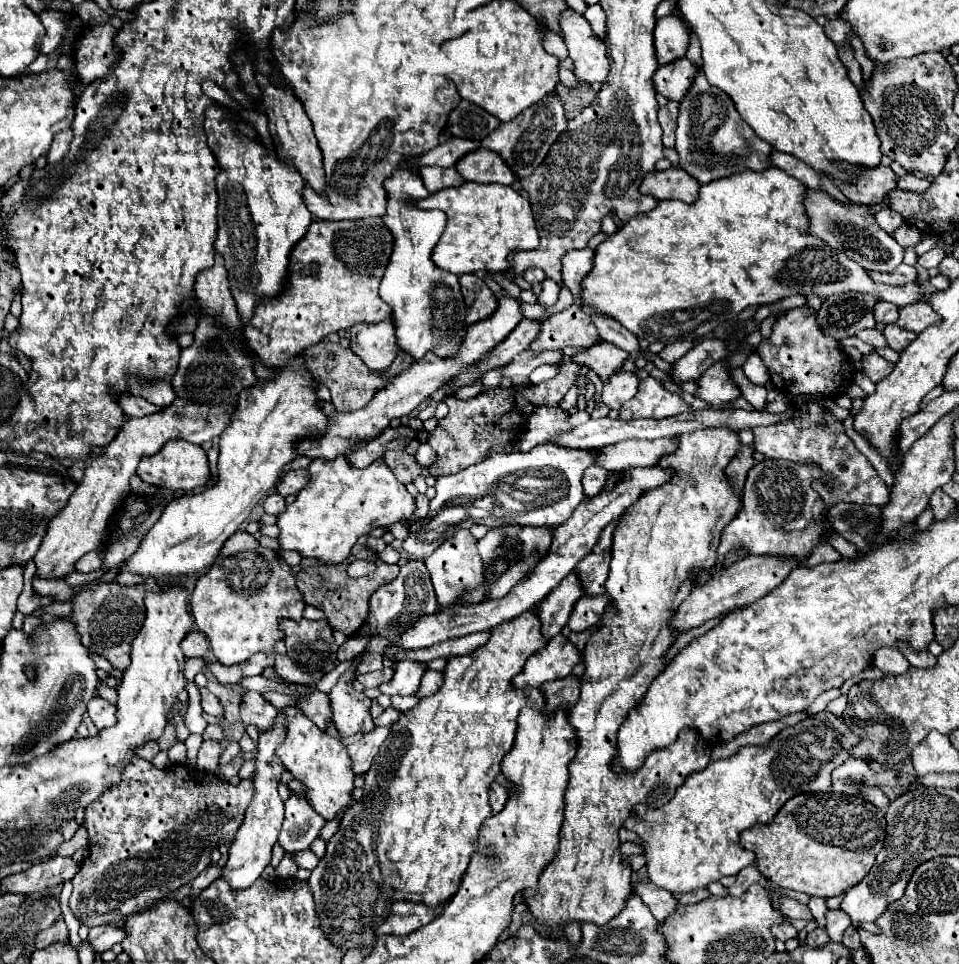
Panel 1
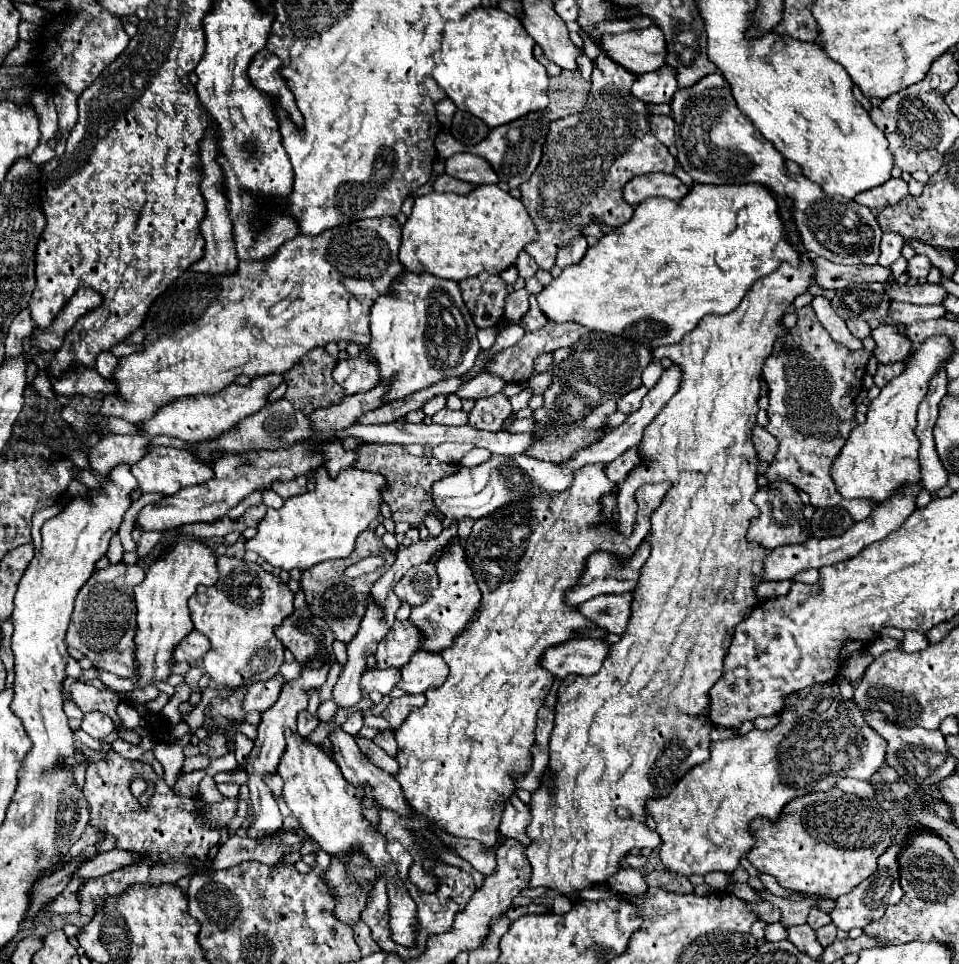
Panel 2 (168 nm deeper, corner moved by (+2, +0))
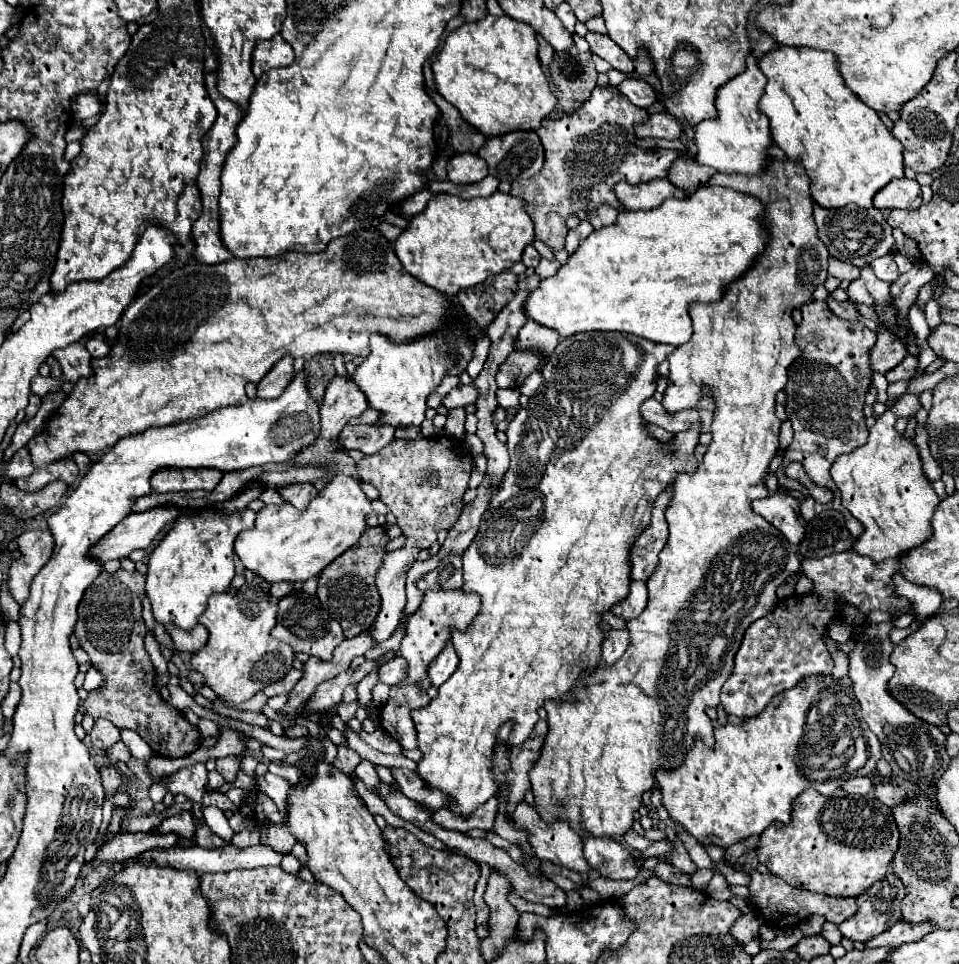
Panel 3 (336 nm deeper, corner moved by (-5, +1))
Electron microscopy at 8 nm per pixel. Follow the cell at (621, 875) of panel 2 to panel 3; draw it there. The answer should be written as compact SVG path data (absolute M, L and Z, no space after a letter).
M586 839L584 859L596 873L608 879L636 879L640 873L634 855L622 843L612 839Z

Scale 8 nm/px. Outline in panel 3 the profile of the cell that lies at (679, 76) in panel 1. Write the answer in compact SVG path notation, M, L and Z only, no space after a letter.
M624 79L618 89L638 107L650 107L658 95L654 91L654 85L646 83L646 81L640 81L640 79Z

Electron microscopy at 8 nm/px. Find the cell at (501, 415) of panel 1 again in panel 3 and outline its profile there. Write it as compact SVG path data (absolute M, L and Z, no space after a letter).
M534 371L532 375L528 375L528 377L526 377L526 381L524 381L522 389L520 389L520 391L522 391L522 395L532 397L532 395L538 391L540 383L542 383L542 373L540 373L540 371Z

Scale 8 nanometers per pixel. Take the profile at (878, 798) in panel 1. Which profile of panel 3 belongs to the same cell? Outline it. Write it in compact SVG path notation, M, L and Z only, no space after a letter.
M852 777L844 783L844 789L848 793L860 793L860 795L868 795L874 789L874 783L870 777Z

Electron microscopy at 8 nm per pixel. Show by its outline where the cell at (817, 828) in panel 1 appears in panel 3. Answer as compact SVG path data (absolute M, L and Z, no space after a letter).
M806 789L800 797L796 797L792 807L792 821L788 825L774 821L760 835L756 853L758 861L764 863L770 873L782 877L786 883L808 889L824 895L840 895L840 897L858 897L872 883L882 879L888 873L890 861L898 849L898 827L892 817L892 809L882 801L876 801L876 795L860 795L852 797L844 789L836 789L832 795L822 795L816 789Z

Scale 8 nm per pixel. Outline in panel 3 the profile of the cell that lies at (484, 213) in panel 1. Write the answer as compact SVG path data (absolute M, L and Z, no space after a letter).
M502 191L492 193L492 197L476 197L476 199L460 199L450 193L440 193L432 197L426 209L412 217L410 225L402 235L394 241L394 249L398 259L402 261L404 271L414 275L418 281L434 287L440 293L456 295L464 287L472 287L482 283L486 277L508 271L514 263L520 261L526 245L534 241L534 221L528 217L526 201L520 197L506 195Z

